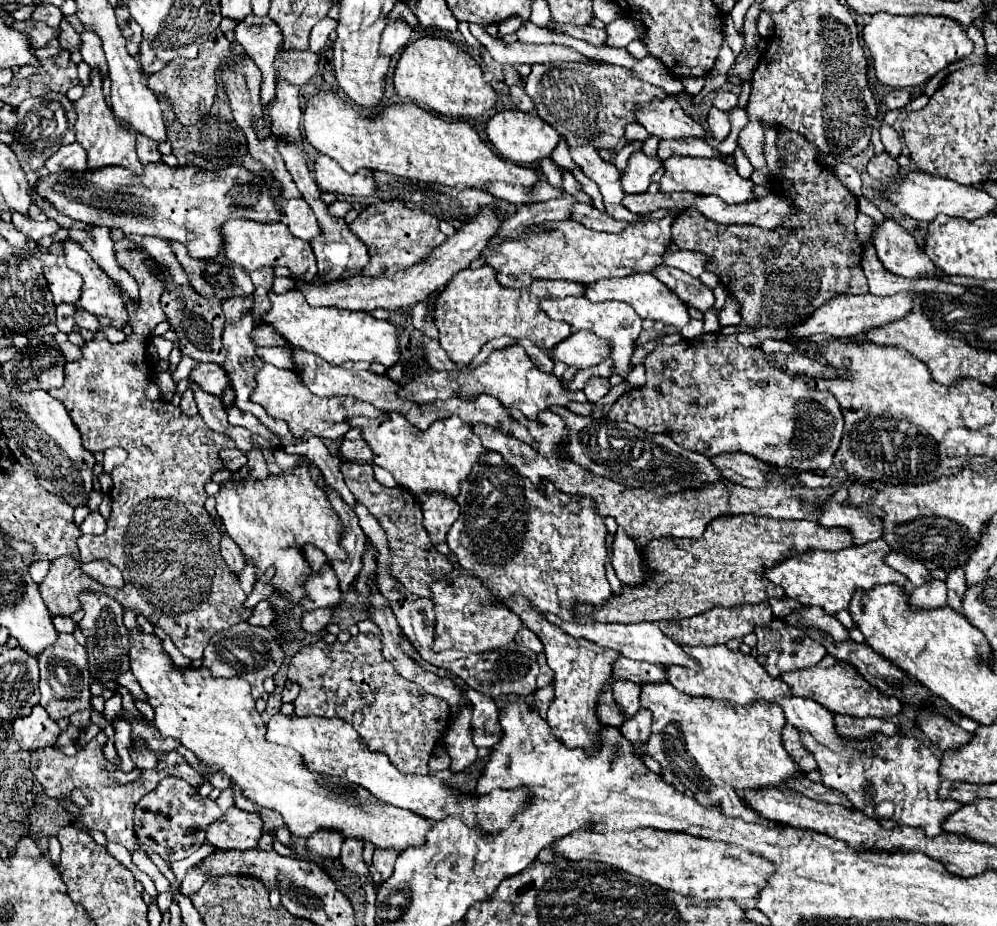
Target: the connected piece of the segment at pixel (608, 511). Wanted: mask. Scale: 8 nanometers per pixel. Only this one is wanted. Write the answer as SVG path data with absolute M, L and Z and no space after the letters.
M512 409L516 421L528 427L532 437L540 443L540 449L534 451L530 445L516 441L512 437L504 437L500 429L488 429L488 425L474 425L474 433L482 439L482 445L488 451L496 451L504 457L508 465L514 467L516 473L526 475L534 485L542 487L544 481L552 481L556 489L566 495L580 495L594 499L594 511L600 517L614 517L616 523L628 533L628 537L636 543L636 549L642 553L652 539L662 537L688 537L698 539L704 535L706 525L722 515L760 515L772 519L808 519L816 521L820 517L820 503L830 497L832 489L804 489L796 485L796 481L788 477L770 477L770 485L764 489L748 489L744 485L736 485L734 481L718 481L702 491L684 491L666 497L658 497L644 489L624 487L620 483L610 481L608 477L594 475L592 471L572 465L572 461L564 461L556 457L556 445L560 445L560 437L564 437L564 421L552 411L540 413L536 421L528 421L520 411Z

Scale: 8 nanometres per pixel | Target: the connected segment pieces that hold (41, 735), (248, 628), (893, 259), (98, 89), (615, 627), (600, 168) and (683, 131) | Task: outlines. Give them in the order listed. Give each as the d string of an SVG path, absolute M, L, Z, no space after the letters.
M36 705L30 715L16 719L12 723L12 729L14 729L16 741L20 743L24 751L34 751L40 747L56 745L58 735L60 735L58 723L52 721L40 705Z
M246 621L216 633L216 637L206 645L202 665L210 669L212 677L246 677L252 685L262 685L264 679L272 677L284 661L284 651L276 637L266 627L256 627Z
M894 219L874 223L872 243L876 247L878 259L888 271L896 275L910 279L942 275L940 269L936 269L932 261L928 261L928 257L924 257L924 253L918 249L914 237Z
M92 71L92 81L90 85L84 89L84 95L74 103L76 109L76 137L78 143L86 149L88 153L88 171L92 169L102 169L108 165L118 165L118 167L126 167L130 171L142 171L142 163L136 157L136 133L128 133L128 129L116 129L116 119L112 117L110 107L104 101L104 93L102 93L102 79L98 75L98 71Z
M548 615L548 621L554 621L556 625L560 625L566 633L570 633L576 639L578 637L586 637L586 639L594 641L596 645L606 647L606 649L614 649L622 657L628 657L628 659L638 659L638 661L646 661L646 663L660 663L664 667L680 665L680 667L688 667L688 669L694 669L694 671L700 669L698 661L694 657L690 657L678 643L674 643L670 637L666 637L656 623L636 623L636 625L574 623L574 621L560 621L556 615Z
M582 145L582 147L576 147L576 149L570 149L570 155L582 167L584 175L590 177L600 187L606 211L620 221L634 221L636 215L630 213L630 211L616 213L616 211L622 209L620 203L624 199L624 191L620 187L620 171L612 163L606 163L598 155L598 151L592 149L592 145Z
M668 97L668 101L652 101L648 109L642 109L638 113L638 123L642 123L650 135L656 135L660 139L708 137L704 127L698 121L690 119L674 97Z

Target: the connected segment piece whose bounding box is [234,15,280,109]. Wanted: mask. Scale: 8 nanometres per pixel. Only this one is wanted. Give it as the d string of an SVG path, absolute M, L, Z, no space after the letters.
M248 15L244 21L238 23L234 29L236 41L244 47L250 59L262 71L262 107L270 107L274 99L274 57L278 55L280 47L280 31L278 25L270 21L270 17Z

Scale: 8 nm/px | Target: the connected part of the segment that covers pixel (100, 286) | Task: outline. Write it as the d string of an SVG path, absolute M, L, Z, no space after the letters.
M66 239L62 243L66 265L78 271L84 279L80 307L92 315L104 315L110 319L110 327L124 329L128 325L128 309L124 299L120 297L116 285L108 279L108 275L96 265L96 261L82 249L80 243Z

